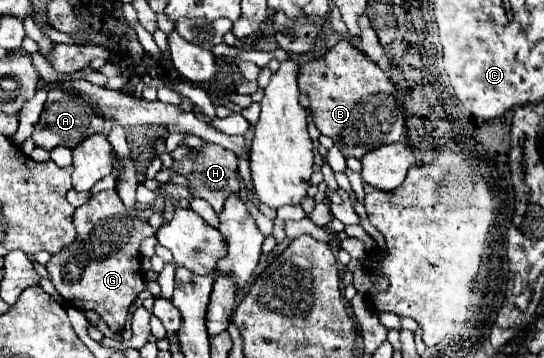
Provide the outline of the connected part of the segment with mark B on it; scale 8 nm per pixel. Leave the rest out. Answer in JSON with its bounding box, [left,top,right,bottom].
[299,39,405,159]

